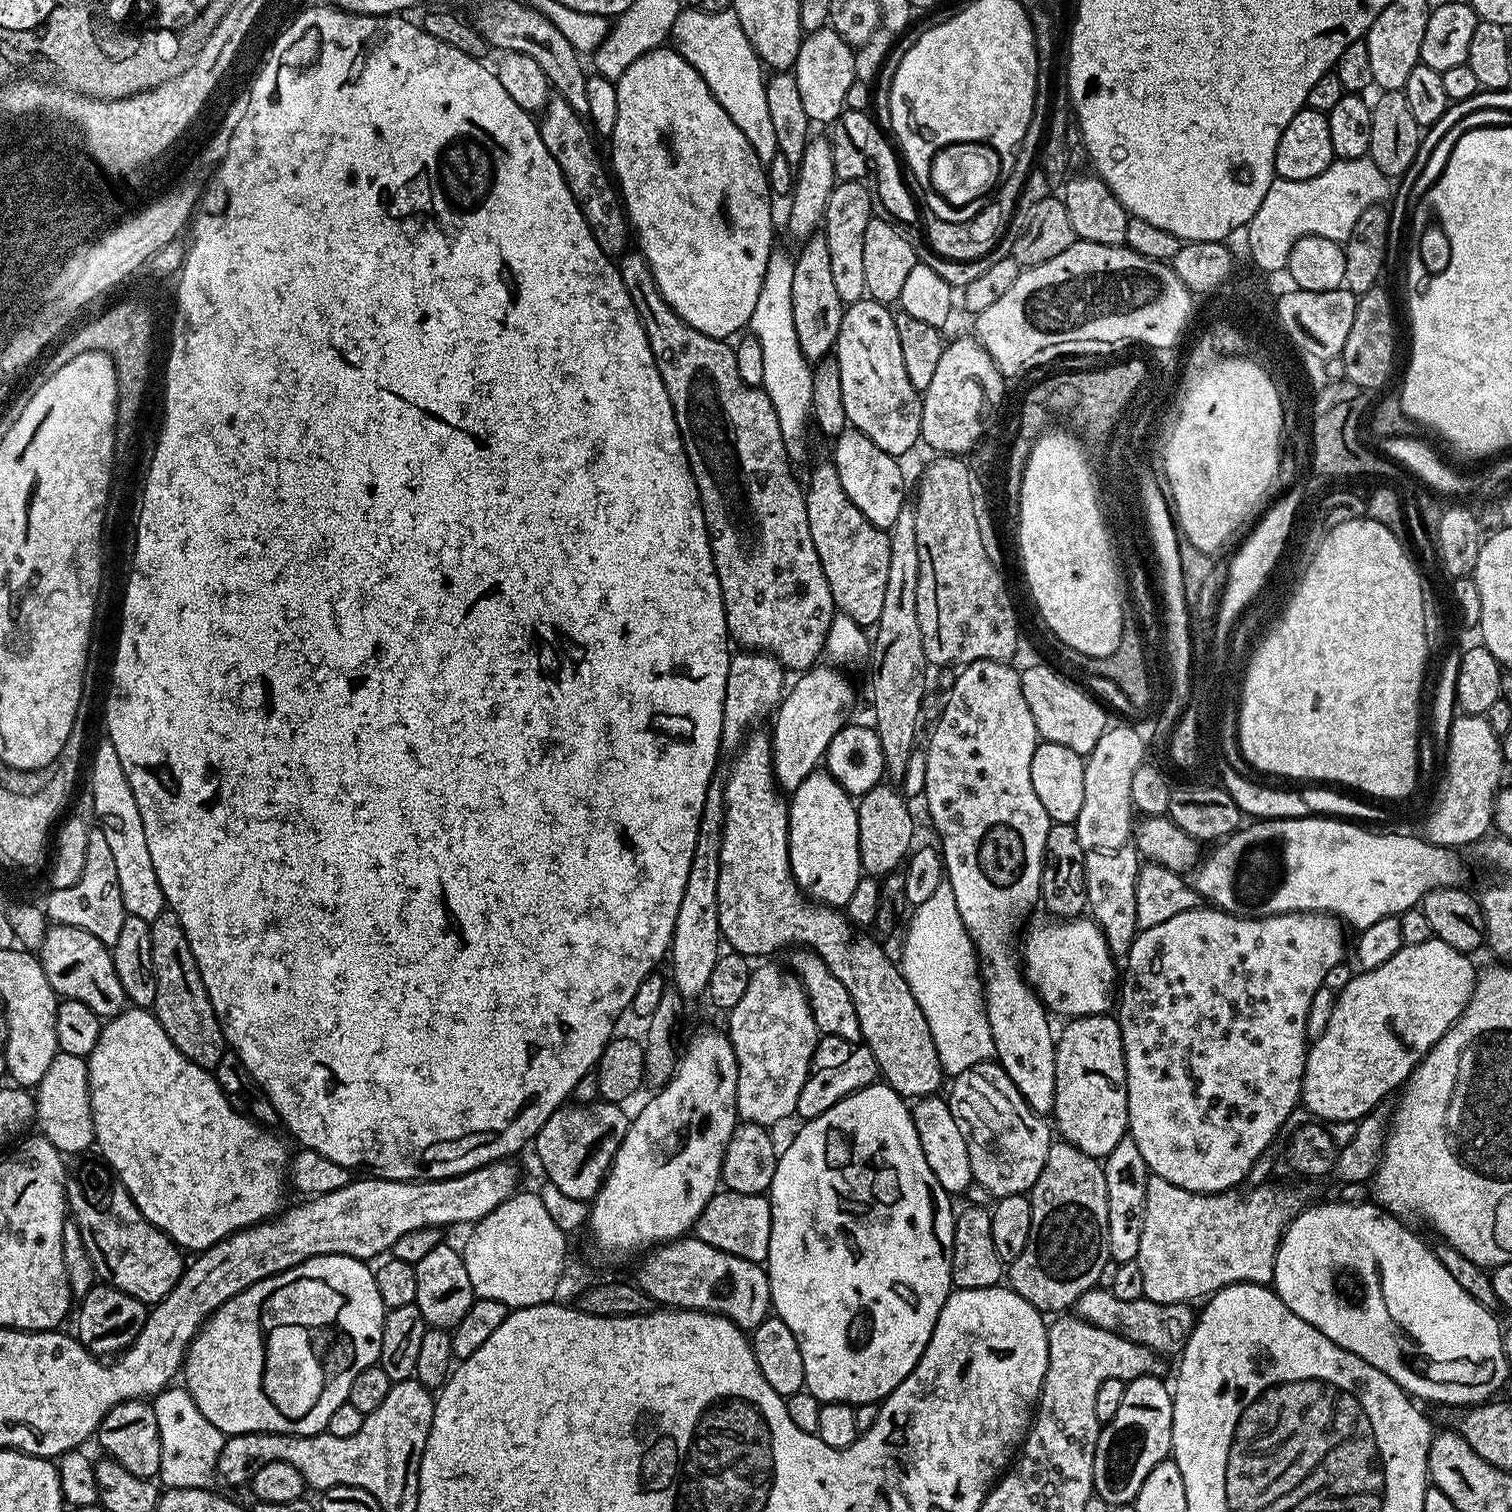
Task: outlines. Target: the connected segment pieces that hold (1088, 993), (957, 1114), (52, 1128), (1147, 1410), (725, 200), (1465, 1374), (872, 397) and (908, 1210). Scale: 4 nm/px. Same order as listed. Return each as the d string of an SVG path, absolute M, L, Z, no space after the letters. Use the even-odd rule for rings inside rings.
M1048 918L1045 924L1036 924L1026 932L1022 936L1024 975L1049 1013L1057 1012L1063 1018L1103 1016L1111 1004L1113 1007L1118 964L1095 920Z
M999 1062L970 1066L951 1084L946 1099L954 1118L966 1129L973 1181L990 1190L992 1198L1031 1193L1054 1143L1053 1125L1031 1108Z
M57 1051L54 1062L42 1074L42 1082L34 1089L39 1135L45 1136L61 1154L71 1158L95 1145L94 1114L92 1113L88 1062L78 1054Z
M1139 1376L1126 1383L1126 1394L1118 1405L1118 1414L1100 1429L1094 1450L1092 1491L1110 1506L1132 1504L1146 1474L1172 1451L1172 1392L1160 1376Z
M661 46L652 52L642 54L642 58L638 58L634 66L630 66L630 70L626 70L626 74L622 74L622 78L615 81L615 86L618 94L618 122L614 122L614 130L610 137L610 143L612 143L610 168L614 173L615 183L618 185L622 207L627 215L631 231L634 233L635 243L636 240L640 243L637 244L638 251L646 258L648 269L652 272L661 298L676 311L678 318L682 318L694 330L712 336L715 340L735 337L741 330L749 327L754 306L757 305L758 292L762 288L763 275L766 274L767 260L774 249L774 243L772 243L772 199L774 196L768 187L768 173L765 165L758 158L758 154L754 154L750 142L746 142L746 134L742 134L742 130L734 126L734 118L730 118L730 114L722 110L718 98L714 98L702 74L698 74L698 70L694 70L694 66L690 66L690 62L686 62L686 58L682 58L679 52L671 47ZM720 208L724 208L725 216L720 216Z
M1375 1202L1335 1203L1316 1204L1313 1208L1305 1207L1284 1231L1272 1275L1272 1284L1276 1293L1282 1298L1282 1302L1286 1302L1286 1306L1290 1306L1290 1310L1294 1310L1298 1318L1310 1322L1310 1326L1326 1334L1326 1338L1330 1338L1338 1346L1349 1348L1354 1354L1358 1354L1358 1358L1382 1370L1382 1374L1386 1374L1413 1398L1419 1398L1421 1401L1422 1399L1437 1400L1440 1404L1460 1404L1459 1406L1477 1406L1491 1401L1497 1395L1495 1392L1508 1380L1508 1356L1504 1353L1500 1324L1488 1313L1491 1311L1474 1298L1470 1298L1470 1294L1466 1294L1466 1290L1462 1290L1462 1286L1454 1282L1453 1276L1447 1272L1446 1266L1442 1266L1435 1251L1431 1247L1427 1248L1414 1233L1408 1232L1407 1226L1404 1225L1407 1223L1401 1217L1383 1211Z
M871 298L847 305L842 318L842 326L838 330L834 355L842 370L842 402L846 405L846 418L849 425L857 428L862 434L866 434L866 438L870 438L874 446L886 450L886 454L904 458L904 455L915 444L921 443L920 427L924 401L922 393L914 390L914 385L910 383L910 377L906 374L893 309Z
M877 1082L866 1086L846 1098L842 1098L834 1106L830 1106L830 1110L818 1114L818 1118L805 1120L799 1126L801 1128L797 1130L796 1137L794 1137L785 1148L783 1145L782 1151L779 1153L776 1161L776 1169L774 1170L774 1178L772 1179L772 1186L766 1193L768 1199L772 1202L770 1250L768 1251L766 1261L766 1271L768 1273L768 1281L770 1282L770 1294L772 1295L771 1311L782 1322L786 1322L786 1326L790 1326L790 1331L794 1333L794 1338L798 1341L798 1350L802 1350L802 1366L806 1366L804 1387L807 1392L814 1394L816 1400L820 1401L821 1404L850 1404L853 1406L858 1404L880 1404L909 1374L911 1374L914 1370L914 1366L918 1366L918 1362L922 1358L922 1354L934 1334L934 1326L938 1322L938 1314L942 1314L942 1306L946 1302L948 1295L954 1290L952 1287L952 1243L954 1242L954 1222L956 1218L954 1215L954 1207L952 1208L953 1197L938 1182L938 1178L934 1178L934 1170L930 1170L930 1162L926 1162L926 1154L922 1154L922 1142L918 1142L918 1130L914 1130L914 1118L912 1117L911 1107L906 1103L905 1097L898 1095L897 1092L886 1083Z

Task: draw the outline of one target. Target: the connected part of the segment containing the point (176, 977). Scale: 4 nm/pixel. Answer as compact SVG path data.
M170 910L162 911L158 918L150 921L148 929L150 954L156 975L155 1018L162 1026L162 1030L166 1030L170 1042L174 1042L174 1046L178 1046L178 1050L182 1050L182 1054L186 1054L190 1062L215 1070L226 1050L224 1035L214 1014L210 994L206 994L200 967L190 950L190 942L182 930L178 914Z

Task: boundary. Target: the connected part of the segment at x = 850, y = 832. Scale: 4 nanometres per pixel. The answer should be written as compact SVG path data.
M826 770L809 774L791 793L788 806L788 857L796 887L807 899L843 909L862 875L857 801Z

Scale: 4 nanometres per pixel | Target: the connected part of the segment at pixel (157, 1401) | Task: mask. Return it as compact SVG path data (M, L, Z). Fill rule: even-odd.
M169 1386L164 1391L157 1392L151 1406L158 1418L162 1442L159 1483L164 1488L209 1487L213 1483L211 1480L214 1480L216 1463L222 1454L226 1439L224 1432L218 1430L214 1422L209 1422L202 1410L198 1410L194 1398L183 1386Z

